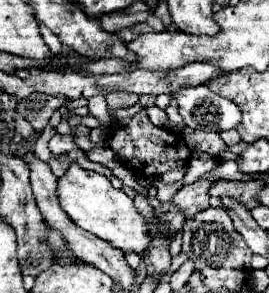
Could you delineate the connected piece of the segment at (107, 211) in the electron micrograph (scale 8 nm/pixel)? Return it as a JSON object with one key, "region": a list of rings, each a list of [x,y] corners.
{"region":[[[72,163],[72,167],[58,179],[58,199],[62,209],[78,227],[108,241],[112,247],[138,255],[148,251],[152,243],[148,223],[136,211],[132,199],[122,189],[114,189],[108,177],[96,171],[84,171],[82,167],[78,167],[78,163]]]}

